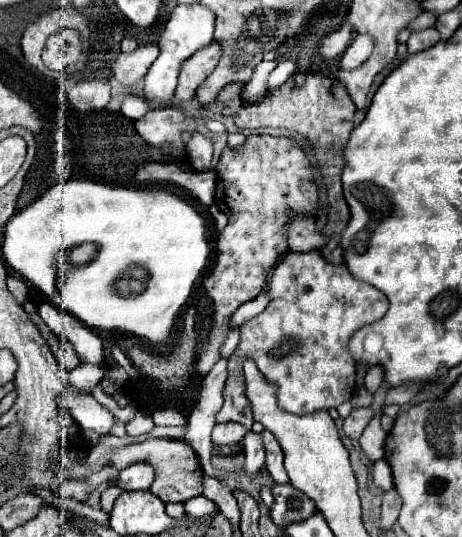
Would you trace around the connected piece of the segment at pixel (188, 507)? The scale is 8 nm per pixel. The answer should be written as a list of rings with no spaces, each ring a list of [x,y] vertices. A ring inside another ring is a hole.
[[[197,495],[197,497],[191,497],[185,501],[185,513],[193,515],[193,517],[203,517],[203,515],[209,515],[211,511],[215,511],[215,503],[205,499],[203,495]]]

